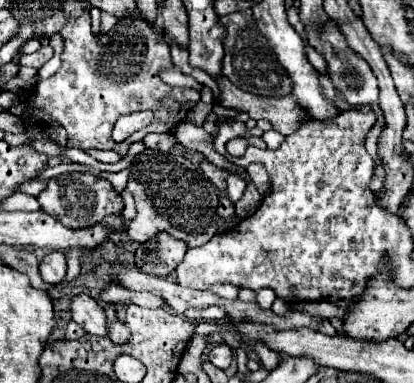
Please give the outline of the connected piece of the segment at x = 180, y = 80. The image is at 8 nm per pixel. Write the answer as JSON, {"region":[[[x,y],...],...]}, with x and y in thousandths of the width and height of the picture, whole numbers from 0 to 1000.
{"region":[[[425,172],[411,178],[411,183],[391,183],[386,193],[391,193],[391,209],[396,209],[401,219],[411,219],[411,225],[454,225],[454,230],[473,230],[473,235],[488,230],[488,219],[478,219],[464,198],[440,193]]]}

